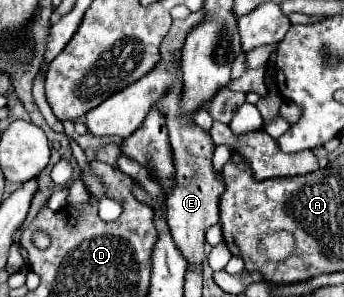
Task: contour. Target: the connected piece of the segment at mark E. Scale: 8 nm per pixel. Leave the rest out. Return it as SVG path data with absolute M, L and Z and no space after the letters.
M181 79L171 87L171 91L157 101L157 107L163 109L169 127L169 141L173 147L173 167L175 167L175 187L171 187L171 195L167 197L167 223L171 227L171 235L175 245L181 249L189 265L203 263L203 243L205 243L205 229L219 221L219 195L223 195L225 181L223 175L213 169L213 151L215 143L207 137L201 127L179 119L179 91Z

